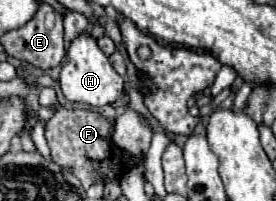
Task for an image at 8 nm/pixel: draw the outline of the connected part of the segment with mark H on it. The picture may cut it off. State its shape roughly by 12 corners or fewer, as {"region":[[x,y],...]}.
{"region":[[89,34],[71,42],[59,84],[67,100],[117,102],[123,78]]}

